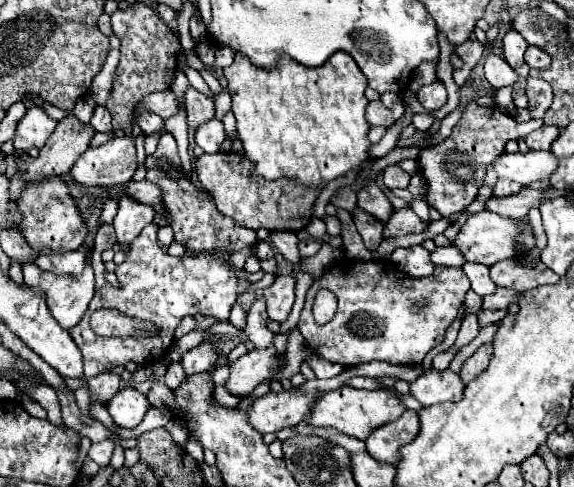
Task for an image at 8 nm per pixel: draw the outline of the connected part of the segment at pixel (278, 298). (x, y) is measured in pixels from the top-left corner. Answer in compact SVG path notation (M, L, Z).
M277 275L275 283L263 291L269 319L283 323L295 303L295 279L289 275Z

